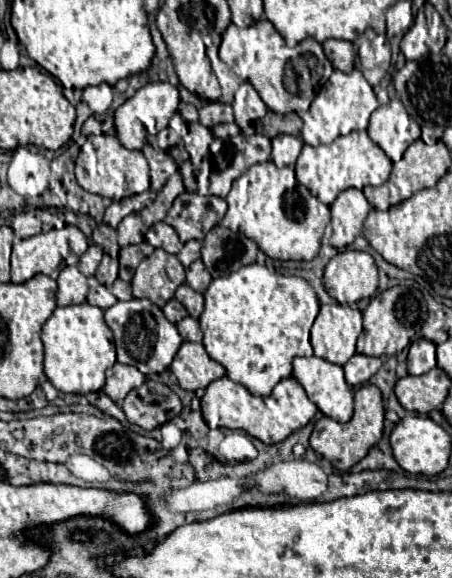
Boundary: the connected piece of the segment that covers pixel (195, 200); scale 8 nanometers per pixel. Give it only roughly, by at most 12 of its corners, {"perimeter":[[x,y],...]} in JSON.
{"perimeter":[[198,193],[176,197],[166,223],[182,243],[204,239],[226,201]]}

